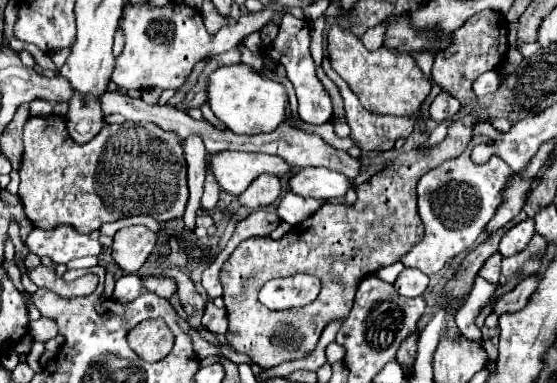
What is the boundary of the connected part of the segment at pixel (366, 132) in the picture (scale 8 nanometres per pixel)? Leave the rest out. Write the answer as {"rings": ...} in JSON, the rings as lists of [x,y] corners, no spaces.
{"rings":[[[324,58],[322,62],[322,68],[324,72],[328,74],[328,78],[338,86],[340,94],[342,94],[342,100],[344,100],[344,116],[346,116],[346,122],[350,126],[350,138],[354,140],[356,146],[360,146],[364,152],[386,152],[390,148],[394,148],[396,140],[398,138],[408,138],[414,130],[414,118],[404,118],[404,116],[378,116],[378,114],[372,114],[368,110],[362,110],[362,104],[358,100],[358,96],[350,90],[350,86],[334,72],[334,68],[330,66],[330,60]]]}

